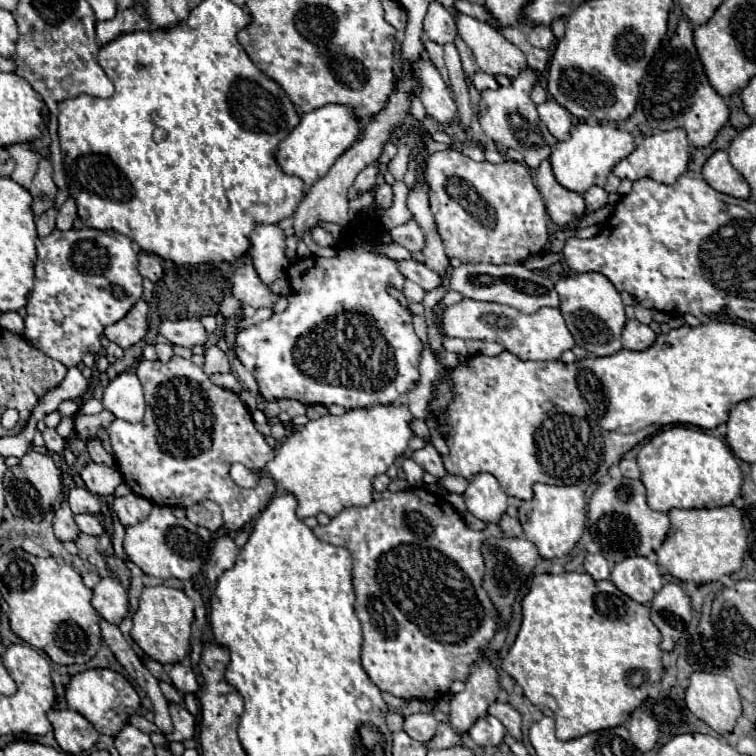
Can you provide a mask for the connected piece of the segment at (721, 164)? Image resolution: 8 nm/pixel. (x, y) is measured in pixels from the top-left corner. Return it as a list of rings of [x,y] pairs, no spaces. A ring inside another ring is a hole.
[[[716,151],[702,167],[702,177],[704,181],[726,195],[738,197],[738,199],[748,199],[750,197],[750,187],[746,179],[732,167],[728,153],[726,151]]]

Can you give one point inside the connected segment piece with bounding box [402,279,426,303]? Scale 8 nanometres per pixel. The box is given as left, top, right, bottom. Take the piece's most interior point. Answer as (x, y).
(412, 292)

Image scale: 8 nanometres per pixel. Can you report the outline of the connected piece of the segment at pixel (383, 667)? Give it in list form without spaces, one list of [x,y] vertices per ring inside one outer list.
[[[412,487],[412,489],[404,489],[404,491],[382,491],[382,499],[380,501],[372,501],[368,507],[348,507],[344,509],[340,515],[336,515],[328,525],[318,525],[312,529],[314,535],[330,545],[338,545],[338,547],[344,547],[350,551],[352,555],[352,585],[354,585],[354,593],[356,593],[356,605],[354,605],[354,611],[362,623],[362,633],[364,633],[364,645],[362,645],[362,667],[364,671],[368,673],[368,677],[376,683],[376,687],[380,691],[388,691],[396,697],[402,697],[402,699],[426,699],[426,701],[434,701],[434,699],[440,699],[442,695],[446,695],[448,687],[452,681],[466,681],[470,671],[472,671],[472,665],[478,663],[478,659],[482,657],[482,651],[484,647],[490,643],[490,639],[494,637],[496,633],[496,627],[498,627],[498,621],[496,621],[496,607],[492,603],[492,599],[488,597],[486,589],[482,587],[482,581],[484,581],[484,571],[486,571],[486,565],[484,565],[484,557],[482,557],[482,543],[488,539],[488,537],[498,537],[502,539],[504,537],[504,531],[500,529],[498,523],[488,523],[486,529],[482,531],[474,531],[470,529],[464,519],[454,511],[454,507],[422,489],[422,487]]]

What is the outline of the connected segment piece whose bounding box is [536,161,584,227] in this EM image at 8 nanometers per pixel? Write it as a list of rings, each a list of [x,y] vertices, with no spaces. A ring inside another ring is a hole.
[[[542,161],[542,165],[536,169],[536,187],[540,189],[540,193],[544,197],[550,219],[558,227],[568,227],[578,217],[584,215],[582,195],[558,185],[558,181],[554,179],[550,161]]]

